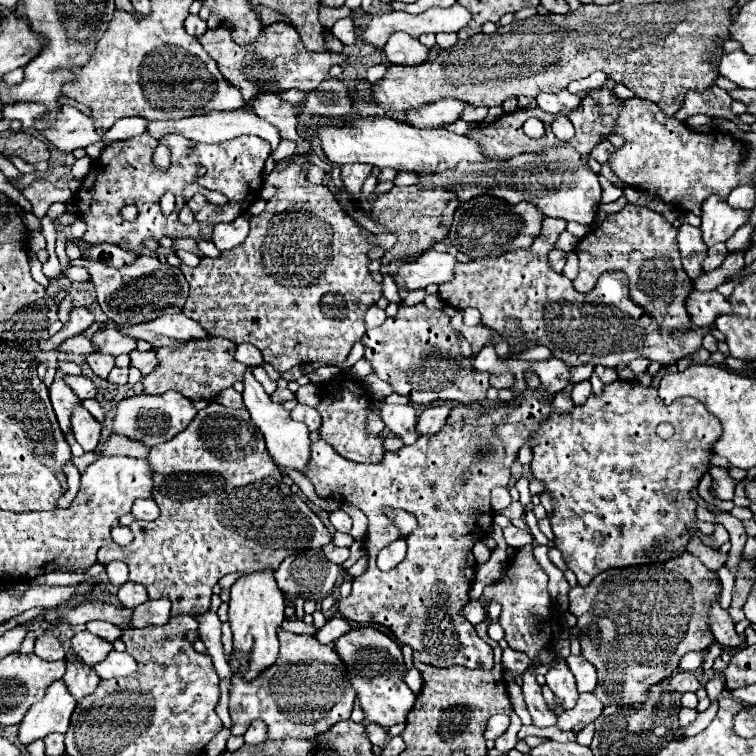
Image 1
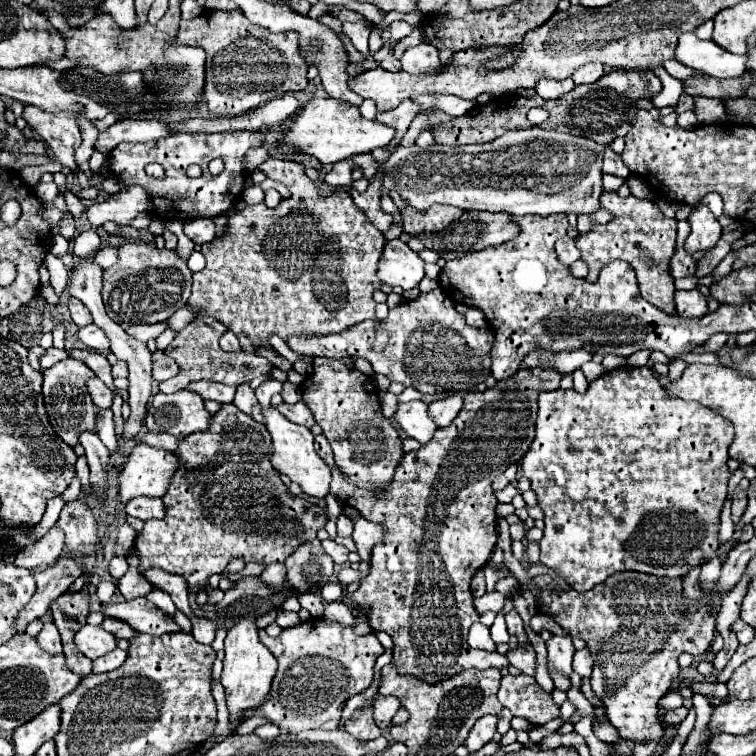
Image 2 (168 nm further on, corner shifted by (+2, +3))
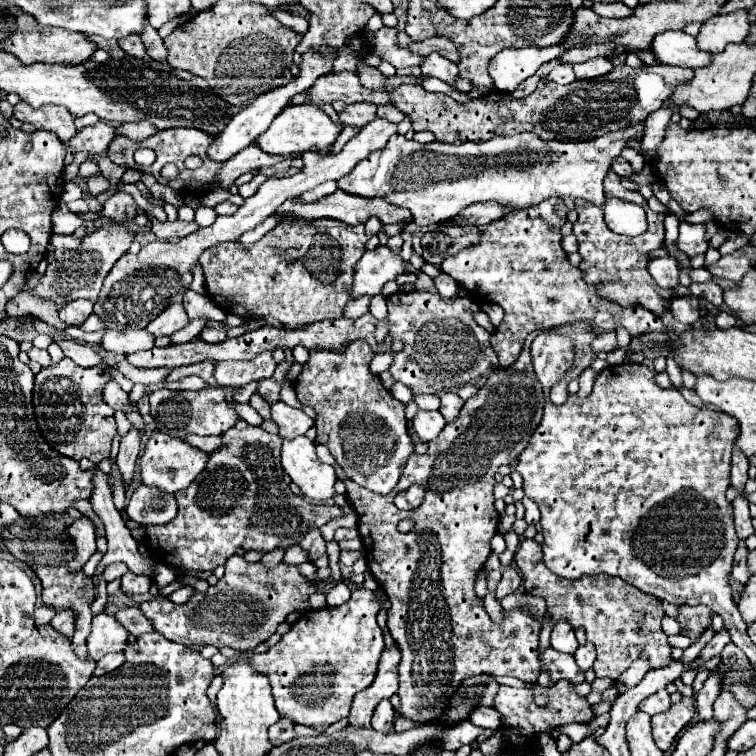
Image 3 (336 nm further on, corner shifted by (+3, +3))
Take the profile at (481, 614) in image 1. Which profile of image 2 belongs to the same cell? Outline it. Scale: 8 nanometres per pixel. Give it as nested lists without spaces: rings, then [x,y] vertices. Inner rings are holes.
[[[494,591],[494,593],[486,593],[486,595],[482,595],[482,597],[476,597],[474,599],[474,609],[482,615],[482,613],[486,613],[486,611],[494,611],[494,613],[498,613],[502,607],[504,607],[504,595],[500,595],[498,591]]]

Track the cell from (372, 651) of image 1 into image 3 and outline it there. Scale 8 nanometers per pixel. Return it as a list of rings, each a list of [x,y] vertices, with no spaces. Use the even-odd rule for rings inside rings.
[[[383,699],[373,713],[371,727],[381,731],[381,733],[389,733],[393,729],[393,723],[395,723],[395,711],[393,711],[389,699]]]

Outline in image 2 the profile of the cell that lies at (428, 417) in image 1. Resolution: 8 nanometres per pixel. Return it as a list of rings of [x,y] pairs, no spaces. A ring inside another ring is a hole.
[[[452,395],[440,401],[432,401],[428,405],[428,413],[430,419],[438,425],[438,427],[446,427],[454,421],[454,417],[458,415],[458,411],[462,409],[462,395]]]

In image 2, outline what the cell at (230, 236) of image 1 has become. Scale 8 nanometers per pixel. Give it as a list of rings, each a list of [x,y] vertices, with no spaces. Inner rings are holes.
[[[194,219],[194,221],[188,221],[184,223],[184,233],[194,241],[194,243],[206,243],[206,241],[212,241],[214,235],[216,235],[216,225],[212,219]]]

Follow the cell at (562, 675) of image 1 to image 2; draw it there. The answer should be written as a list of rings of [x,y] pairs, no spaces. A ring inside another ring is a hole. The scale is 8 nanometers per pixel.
[[[552,637],[546,641],[548,645],[548,663],[552,671],[564,673],[566,677],[572,675],[572,655],[574,655],[574,645],[568,637]]]

